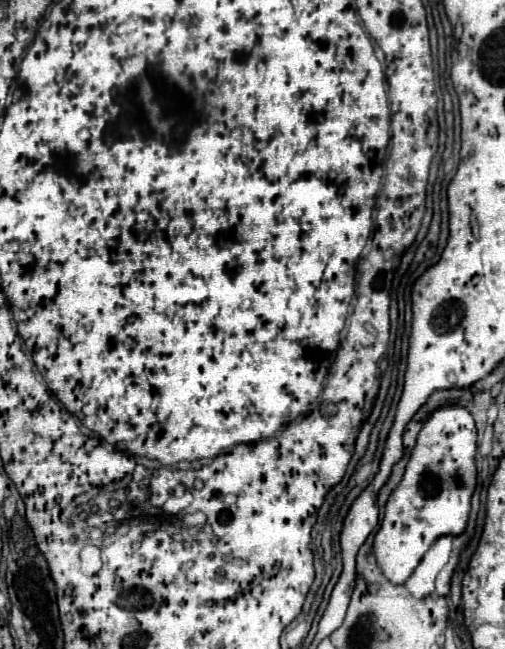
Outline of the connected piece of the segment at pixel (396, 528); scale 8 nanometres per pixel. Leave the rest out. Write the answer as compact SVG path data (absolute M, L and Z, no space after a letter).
M438 407L424 423L400 485L386 503L386 517L374 537L374 555L388 581L404 583L434 539L466 529L470 497L476 487L476 427L468 409Z

